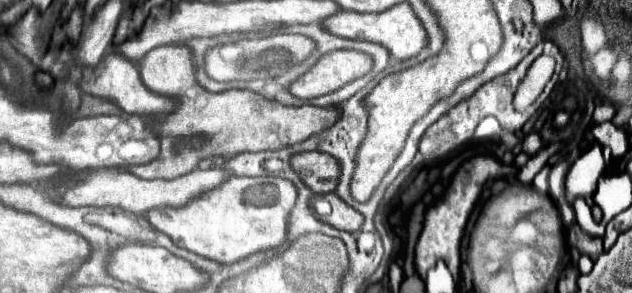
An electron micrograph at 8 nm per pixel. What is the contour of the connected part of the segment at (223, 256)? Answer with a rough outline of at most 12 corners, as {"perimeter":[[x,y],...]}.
{"perimeter":[[229,177],[143,217],[219,263],[277,249],[295,185]]}

